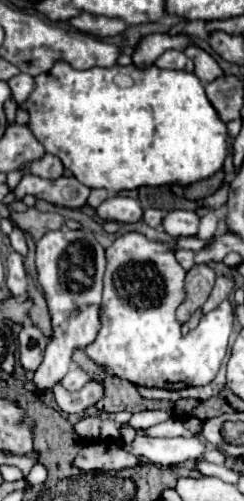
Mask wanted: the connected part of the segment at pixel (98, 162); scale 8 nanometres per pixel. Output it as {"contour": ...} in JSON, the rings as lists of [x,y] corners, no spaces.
{"contour":[[[59,59],[51,71],[35,77],[35,89],[19,107],[29,113],[29,129],[45,151],[59,157],[63,167],[89,189],[103,187],[119,193],[169,183],[191,185],[221,169],[227,153],[227,127],[207,101],[203,83],[187,71],[165,71],[155,65],[147,69],[115,65],[113,69],[79,71]]]}

